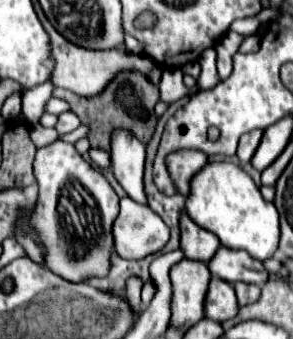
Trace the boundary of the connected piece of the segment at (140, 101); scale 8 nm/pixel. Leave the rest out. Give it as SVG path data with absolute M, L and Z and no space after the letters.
M137 71L117 73L107 83L107 87L101 93L97 93L95 97L79 97L79 95L75 95L71 91L63 91L63 89L55 89L53 95L67 101L71 111L81 119L81 123L89 127L87 139L89 139L91 147L99 147L99 149L109 151L109 135L117 127L133 131L135 137L143 143L147 143L155 131L157 117L155 117L153 107L159 101L159 89L143 73L137 73Z

